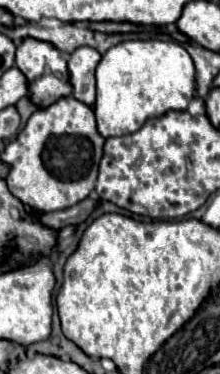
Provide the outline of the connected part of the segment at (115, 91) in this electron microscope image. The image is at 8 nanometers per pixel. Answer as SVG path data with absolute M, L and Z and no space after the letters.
M125 40L109 48L97 66L95 118L101 136L137 132L147 120L169 110L187 110L195 94L195 66L187 50L163 40Z

